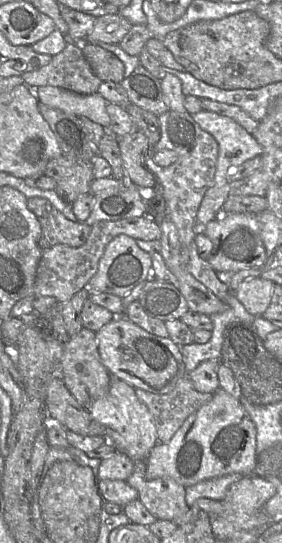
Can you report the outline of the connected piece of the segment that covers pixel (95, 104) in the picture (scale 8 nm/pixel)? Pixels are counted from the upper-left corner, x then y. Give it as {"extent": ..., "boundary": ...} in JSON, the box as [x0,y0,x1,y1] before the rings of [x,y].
{"extent":[35,86,110,131],"boundary":[[[41,86],[35,90],[38,102],[68,114],[76,115],[78,117],[87,117],[109,131],[110,117],[106,110],[107,101],[98,92],[93,94],[79,94],[54,86]]]}

